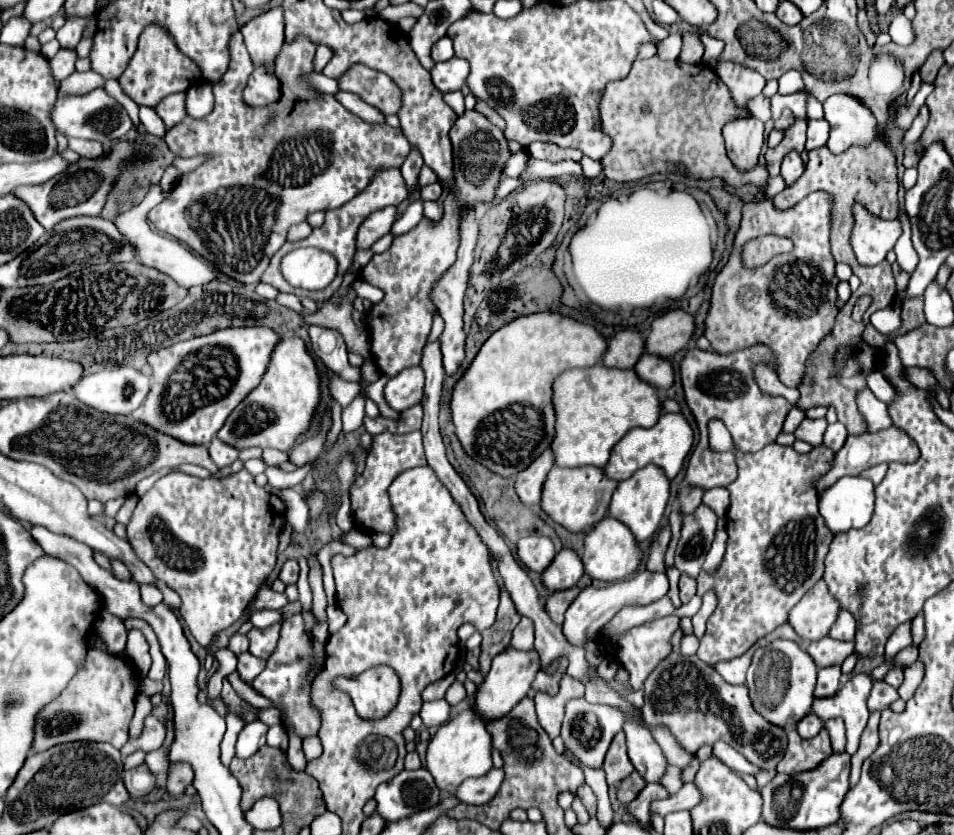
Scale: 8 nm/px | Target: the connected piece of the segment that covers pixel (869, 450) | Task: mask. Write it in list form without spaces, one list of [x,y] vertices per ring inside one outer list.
[[[894,425],[888,427],[888,429],[882,429],[882,431],[876,431],[876,433],[862,433],[862,435],[850,435],[844,443],[844,447],[840,451],[834,453],[834,459],[832,459],[832,465],[828,469],[828,473],[824,473],[822,477],[818,477],[814,481],[814,489],[818,493],[822,493],[824,489],[828,489],[830,485],[834,485],[840,477],[844,475],[860,475],[864,469],[868,467],[874,467],[878,463],[892,463],[892,461],[898,461],[898,463],[912,463],[916,461],[920,455],[920,451],[916,449],[916,443],[902,431],[902,429],[896,429]]]

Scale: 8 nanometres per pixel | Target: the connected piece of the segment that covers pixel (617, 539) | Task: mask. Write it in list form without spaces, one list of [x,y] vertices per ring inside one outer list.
[[[604,517],[584,539],[584,551],[582,551],[584,571],[586,571],[586,575],[590,575],[592,579],[598,579],[598,581],[614,583],[614,581],[622,581],[626,577],[636,575],[636,571],[642,563],[642,557],[644,557],[644,553],[638,545],[636,537],[630,533],[630,529],[622,521],[616,521],[614,517]]]

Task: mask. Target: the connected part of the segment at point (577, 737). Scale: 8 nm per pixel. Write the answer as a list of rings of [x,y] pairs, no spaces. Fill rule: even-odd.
[[[578,697],[578,699],[568,701],[568,705],[566,705],[566,715],[564,715],[560,737],[564,741],[564,747],[570,751],[570,755],[574,759],[578,759],[578,763],[592,767],[592,769],[602,769],[604,755],[606,755],[614,735],[618,731],[622,731],[624,723],[628,719],[632,721],[634,717],[620,713],[620,709],[612,709],[610,705],[608,707],[606,705],[594,705],[594,703],[588,703],[584,697]]]

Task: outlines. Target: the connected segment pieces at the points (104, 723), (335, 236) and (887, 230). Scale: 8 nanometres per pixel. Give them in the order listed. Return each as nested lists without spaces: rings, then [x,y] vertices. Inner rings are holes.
[[[88,647],[84,667],[78,669],[68,687],[38,713],[32,751],[46,751],[70,741],[106,741],[116,749],[122,749],[128,741],[128,725],[134,715],[136,695],[136,665],[126,655],[112,655],[108,651]]]
[[[384,169],[384,171],[380,171],[380,173],[374,177],[374,181],[368,185],[368,189],[362,191],[360,195],[356,195],[354,201],[348,201],[346,205],[328,211],[324,225],[318,227],[318,229],[314,229],[314,231],[310,233],[310,237],[306,237],[306,239],[302,239],[302,241],[298,241],[298,243],[292,243],[292,245],[286,243],[286,245],[272,257],[268,269],[266,269],[264,275],[262,275],[262,281],[264,281],[264,283],[270,283],[270,285],[274,285],[278,291],[282,291],[282,285],[288,285],[288,283],[284,283],[282,273],[280,273],[280,261],[282,261],[282,257],[284,257],[288,251],[296,249],[296,247],[316,247],[316,249],[322,249],[322,251],[332,253],[332,255],[338,259],[338,269],[340,269],[340,273],[336,275],[334,283],[330,283],[330,285],[328,285],[326,289],[322,289],[322,291],[304,291],[304,289],[290,289],[290,287],[286,287],[286,291],[288,291],[288,293],[294,293],[294,295],[298,295],[298,297],[310,297],[310,299],[316,301],[316,303],[328,301],[328,299],[340,289],[346,271],[352,267],[352,261],[354,261],[354,255],[356,255],[356,233],[358,233],[358,227],[364,223],[364,219],[366,219],[370,213],[374,213],[374,211],[378,211],[378,209],[382,209],[382,207],[388,207],[388,205],[398,205],[398,203],[402,203],[406,197],[408,197],[408,187],[406,187],[406,183],[404,183],[404,177],[402,177],[400,169]]]
[[[854,205],[852,213],[854,227],[850,235],[850,245],[854,249],[854,255],[860,259],[862,265],[878,265],[880,261],[884,261],[886,253],[900,237],[900,221],[884,221],[872,217],[872,213],[864,209],[864,205]]]

